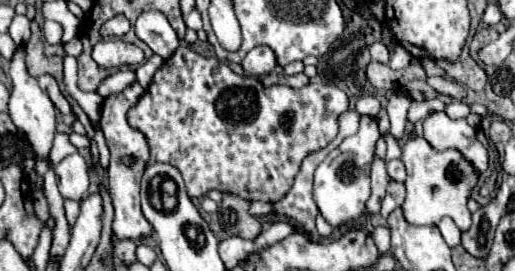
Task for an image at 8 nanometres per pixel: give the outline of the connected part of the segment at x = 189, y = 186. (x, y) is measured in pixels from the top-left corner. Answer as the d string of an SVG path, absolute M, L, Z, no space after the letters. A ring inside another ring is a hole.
M178 47L176 53L164 61L164 65L156 71L150 87L144 91L144 95L138 99L138 103L134 107L128 109L128 123L142 131L144 137L148 139L148 145L150 145L150 161L164 161L164 163L170 163L174 165L182 177L184 177L184 183L186 183L186 191L192 199L200 197L202 193L210 191L210 189L218 189L218 191L228 191L228 193L234 193L234 195L242 195L244 199L248 201L254 201L254 199L266 199L272 203L280 201L292 187L294 183L294 177L300 169L300 163L306 155L310 155L312 151L318 151L322 147L326 147L338 133L338 117L348 111L348 95L344 91L340 91L336 85L324 85L324 83L308 83L306 87L302 89L292 89L292 87L284 87L284 85L274 85L274 87L264 87L258 77L252 77L252 75L238 75L234 73L226 63L222 63L220 59L214 59L214 57L202 57L198 53L194 53L190 47Z

